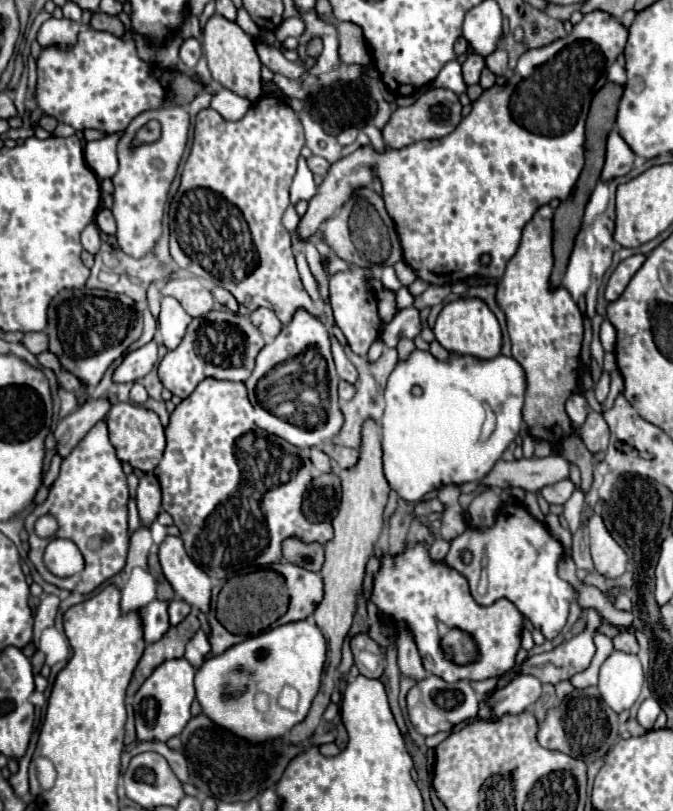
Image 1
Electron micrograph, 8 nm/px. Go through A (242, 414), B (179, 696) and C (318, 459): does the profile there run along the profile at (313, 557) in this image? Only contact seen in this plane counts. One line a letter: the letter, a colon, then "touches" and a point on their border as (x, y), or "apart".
A: touches (301, 539)
B: apart
C: apart

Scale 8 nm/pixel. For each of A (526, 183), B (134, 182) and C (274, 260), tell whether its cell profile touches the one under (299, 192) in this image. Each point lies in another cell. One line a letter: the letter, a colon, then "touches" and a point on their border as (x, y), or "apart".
A: touches (316, 192)
B: apart
C: touches (292, 179)

